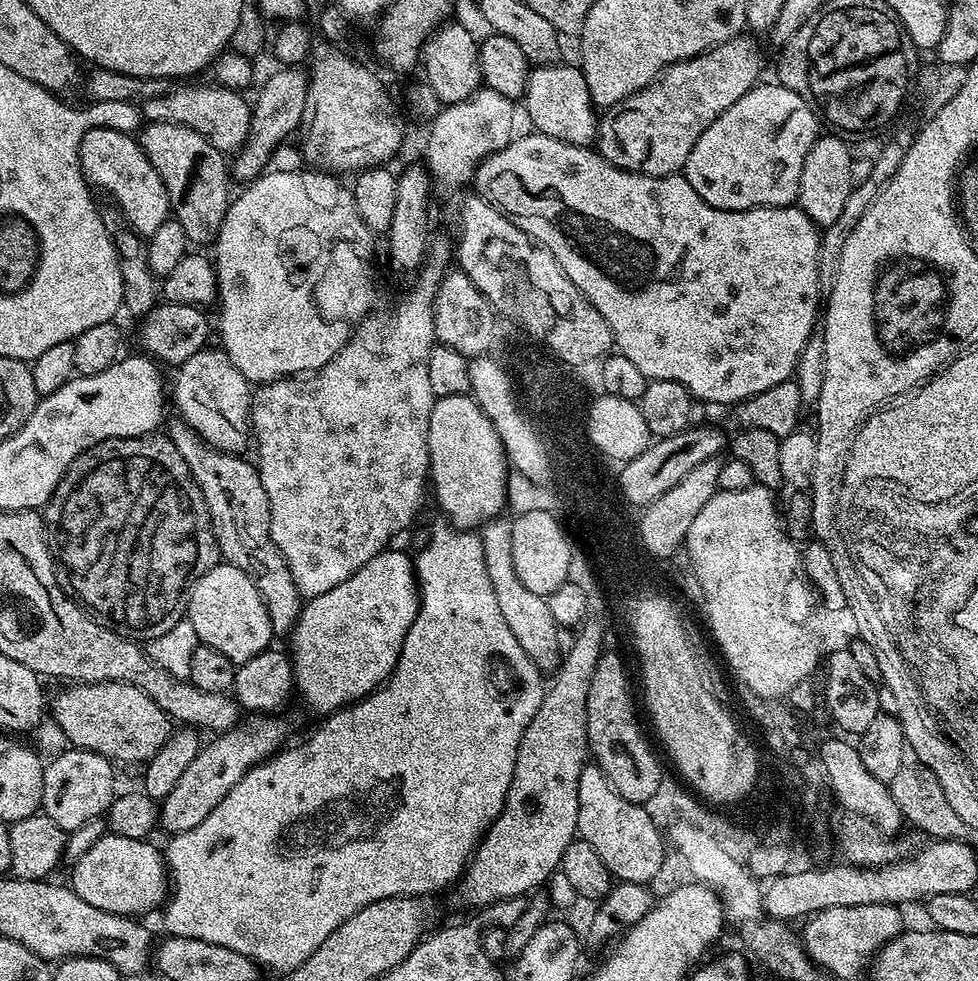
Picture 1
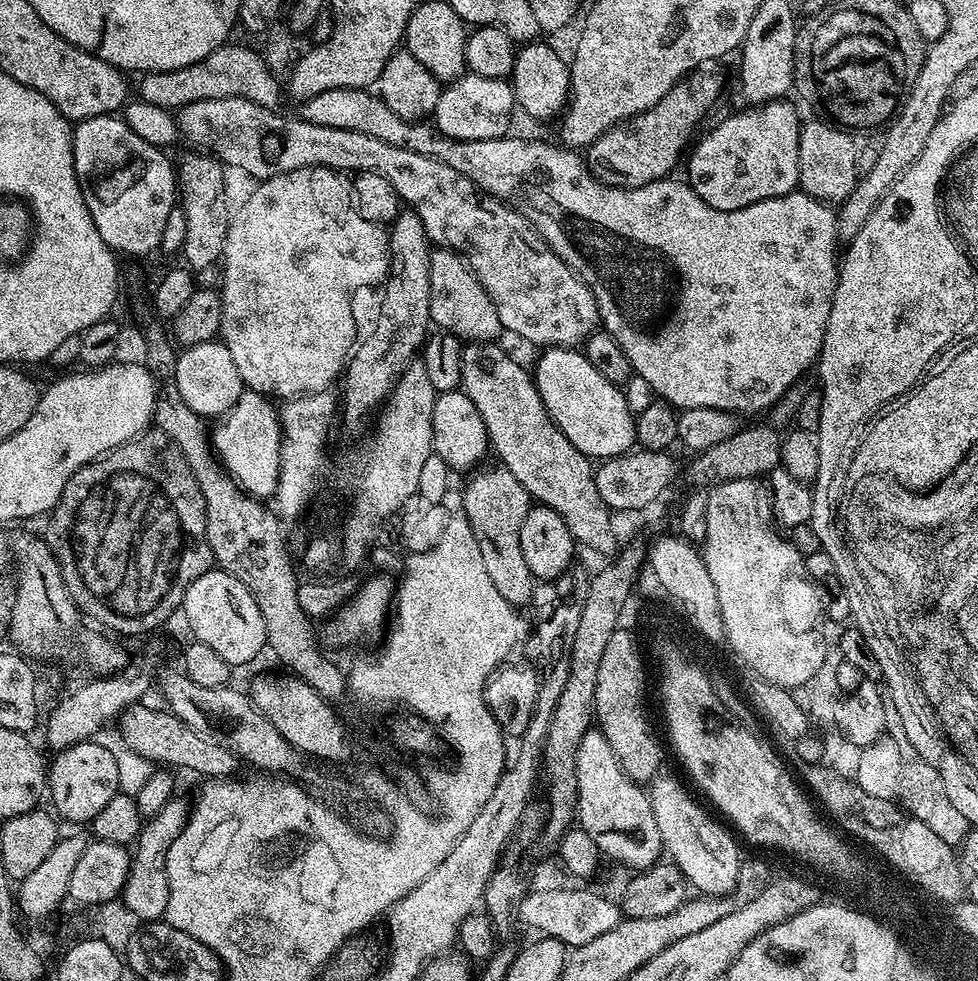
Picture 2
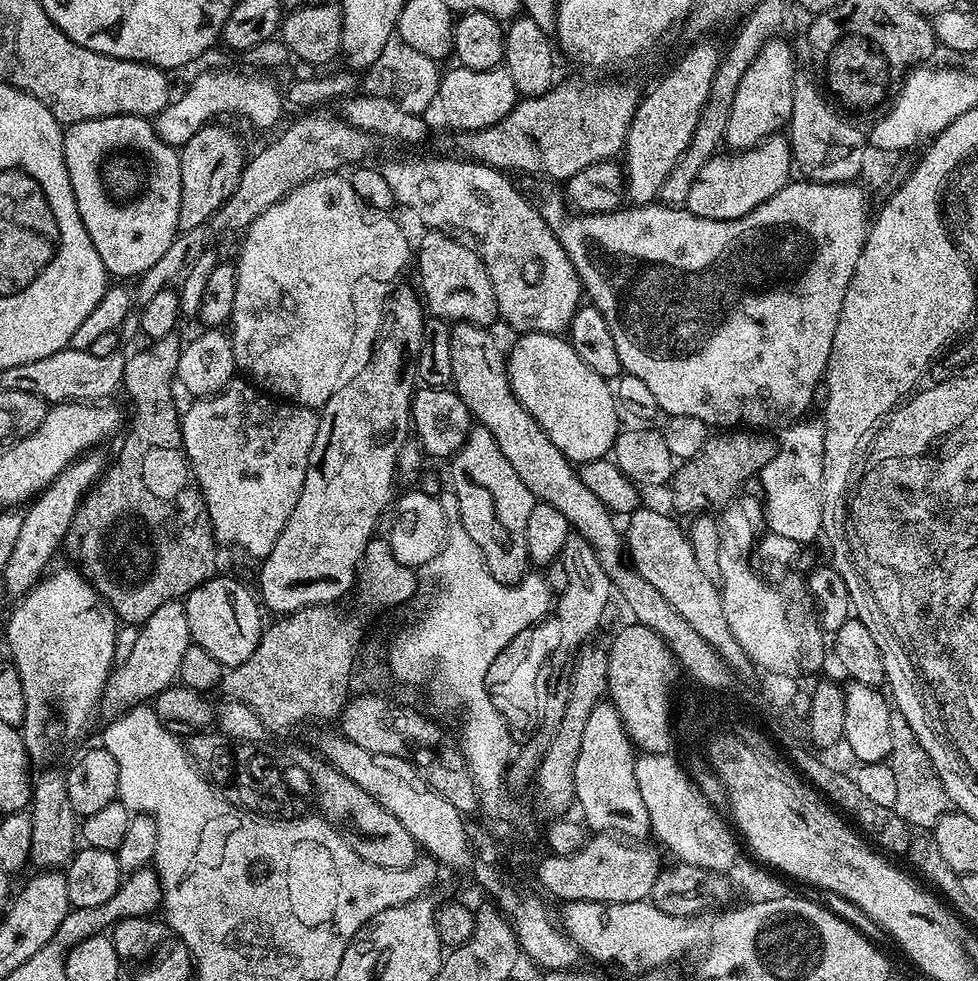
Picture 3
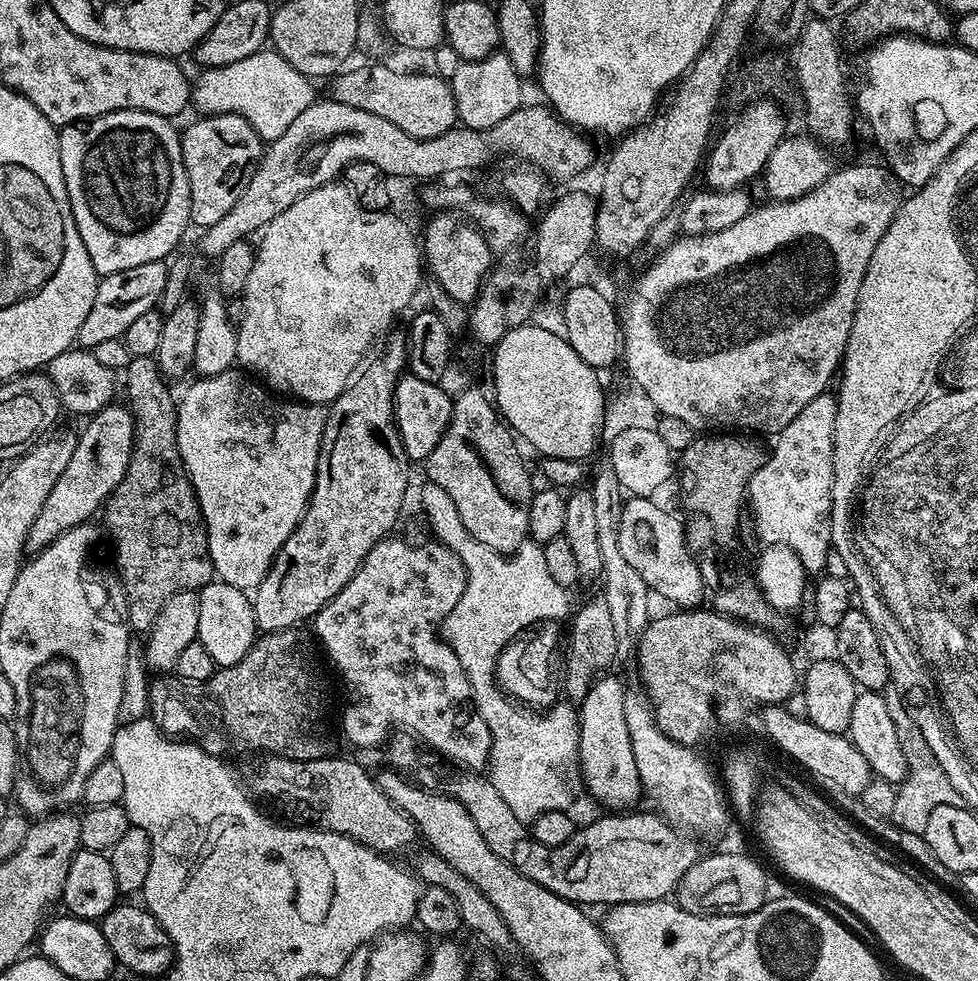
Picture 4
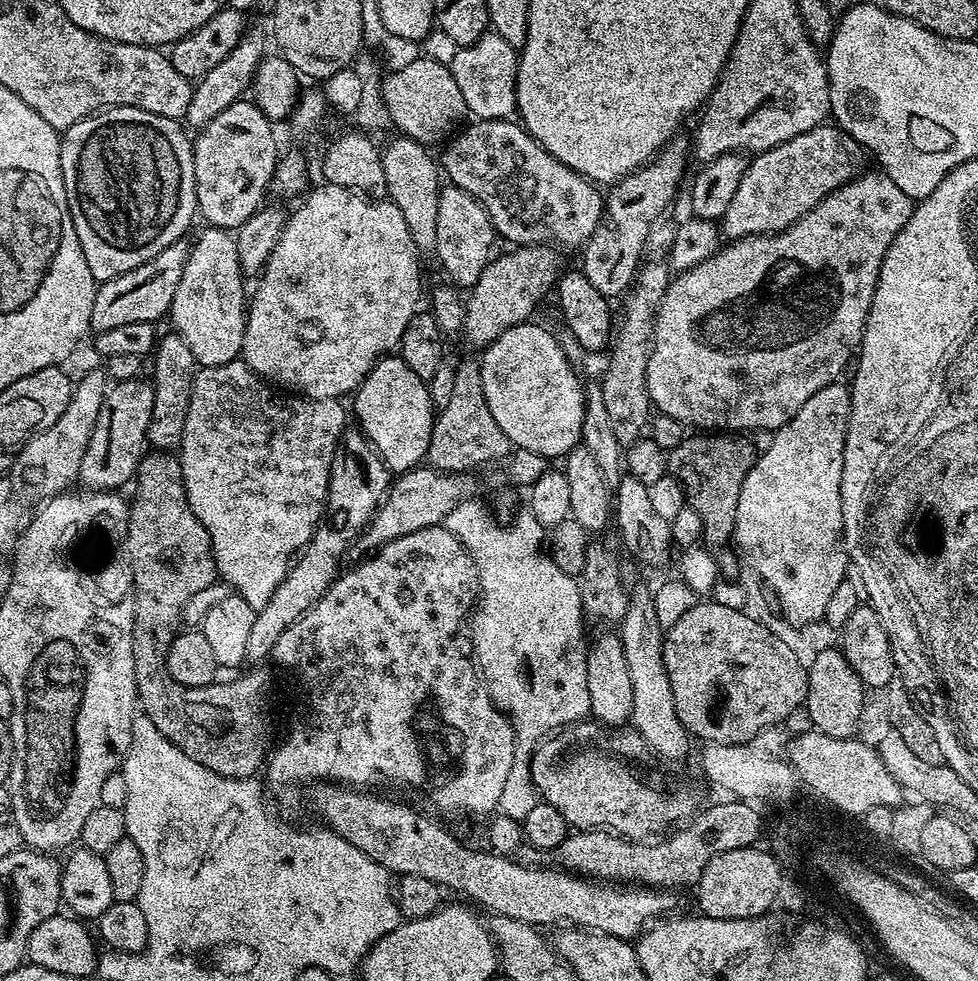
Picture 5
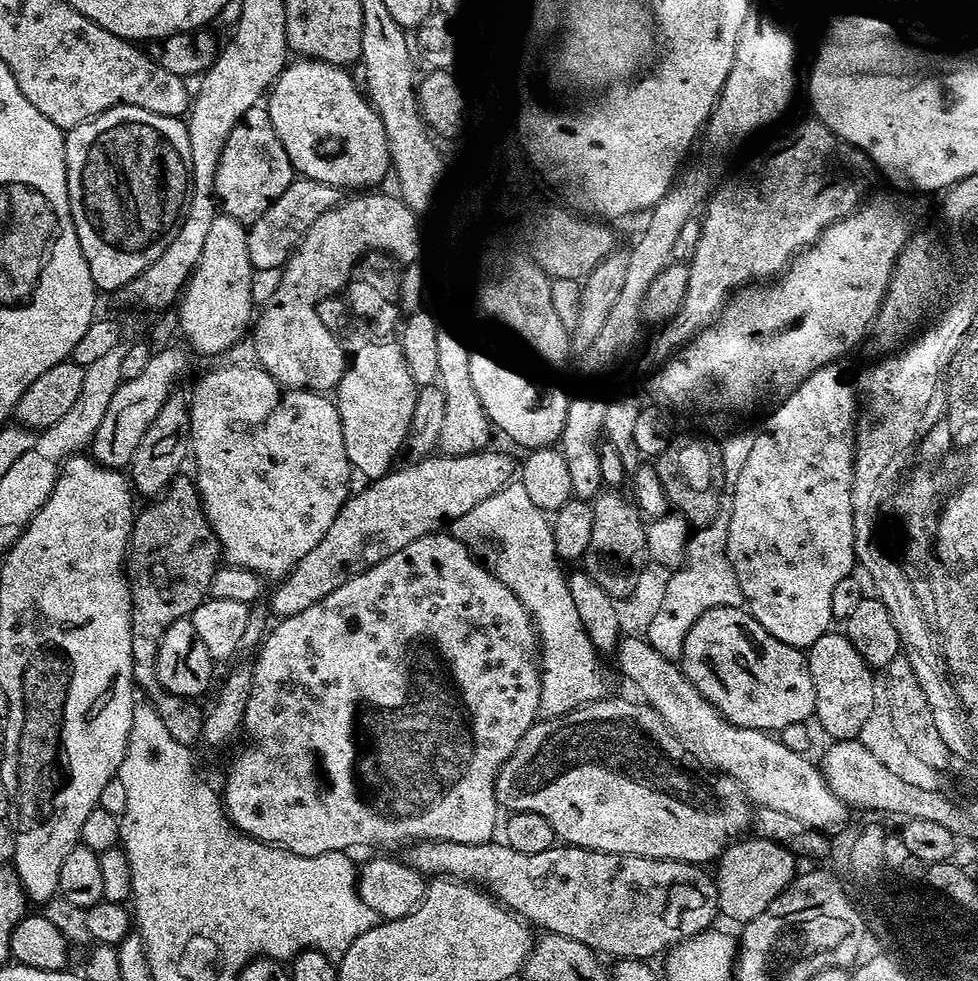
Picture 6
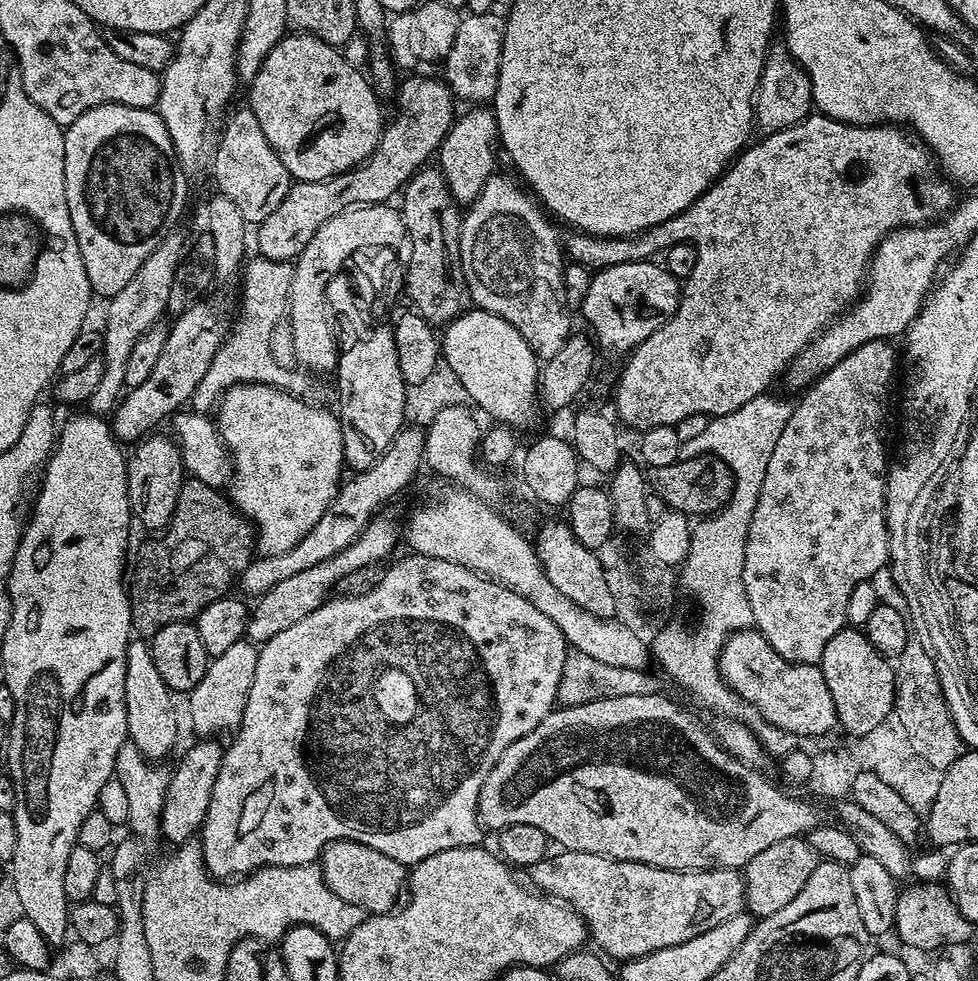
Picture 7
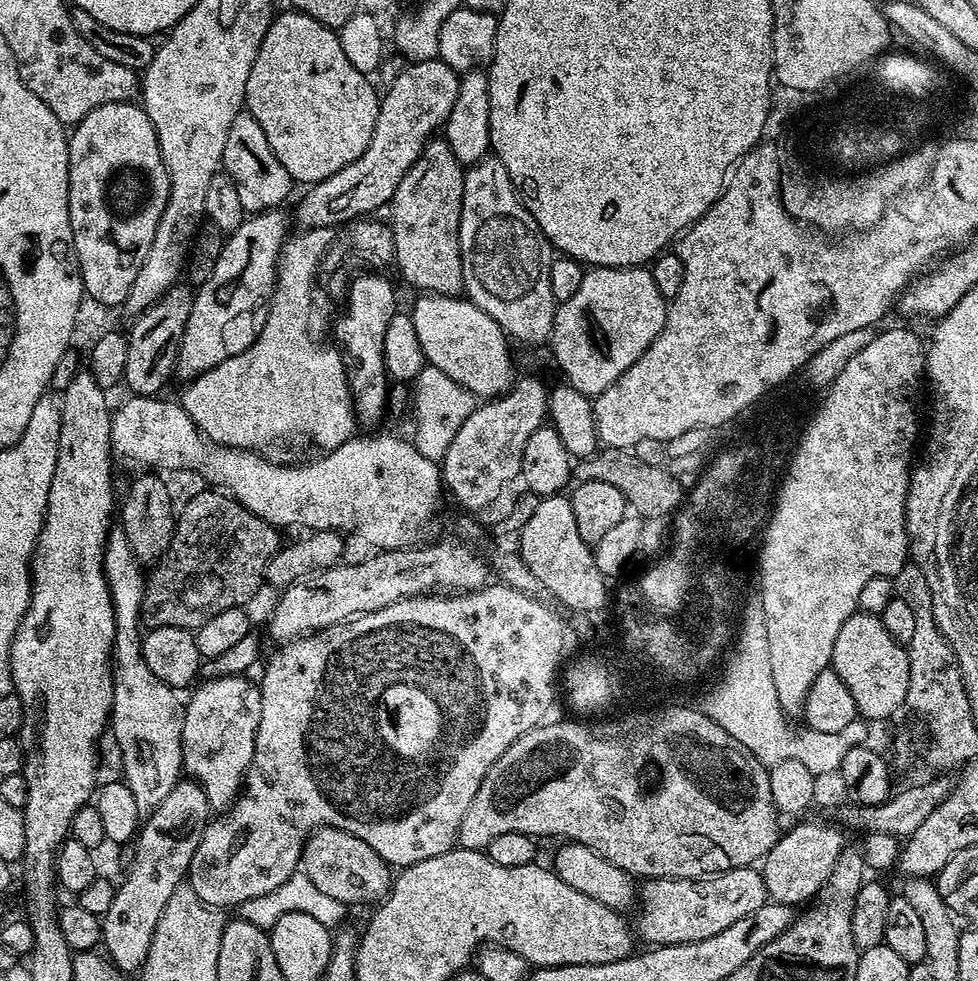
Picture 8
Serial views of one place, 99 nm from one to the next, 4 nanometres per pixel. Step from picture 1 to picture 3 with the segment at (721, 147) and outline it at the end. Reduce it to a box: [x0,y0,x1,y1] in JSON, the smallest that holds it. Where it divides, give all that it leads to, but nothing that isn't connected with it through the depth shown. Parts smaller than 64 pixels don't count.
[686,134,794,220]

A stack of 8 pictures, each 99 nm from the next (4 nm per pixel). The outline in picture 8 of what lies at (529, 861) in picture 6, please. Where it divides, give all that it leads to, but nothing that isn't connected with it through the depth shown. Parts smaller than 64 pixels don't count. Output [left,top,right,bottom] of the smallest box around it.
[638,867,769,946]

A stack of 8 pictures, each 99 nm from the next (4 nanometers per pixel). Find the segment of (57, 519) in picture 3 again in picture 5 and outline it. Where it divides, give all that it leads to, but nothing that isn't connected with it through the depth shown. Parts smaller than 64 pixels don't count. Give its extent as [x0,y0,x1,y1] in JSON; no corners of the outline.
[78,379,154,492]

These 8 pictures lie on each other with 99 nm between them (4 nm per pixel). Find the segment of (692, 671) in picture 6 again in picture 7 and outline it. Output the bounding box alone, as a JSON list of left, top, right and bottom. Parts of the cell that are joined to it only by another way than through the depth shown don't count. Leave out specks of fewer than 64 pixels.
[718,627,837,738]

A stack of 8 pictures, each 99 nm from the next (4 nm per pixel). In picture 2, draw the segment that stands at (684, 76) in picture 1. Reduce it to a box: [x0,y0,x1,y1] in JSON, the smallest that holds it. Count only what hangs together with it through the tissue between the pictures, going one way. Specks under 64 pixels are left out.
[586,70,724,188]

